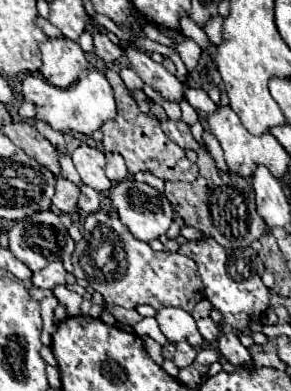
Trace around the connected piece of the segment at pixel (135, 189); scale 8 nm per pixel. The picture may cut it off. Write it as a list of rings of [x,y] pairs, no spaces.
[[[131,177],[125,179],[123,183],[113,185],[113,189],[111,189],[111,201],[113,201],[115,211],[119,213],[119,219],[141,241],[153,241],[153,239],[161,237],[169,229],[169,225],[173,223],[173,207],[167,201],[167,197],[159,195],[147,183],[139,183],[139,181],[131,179]]]

